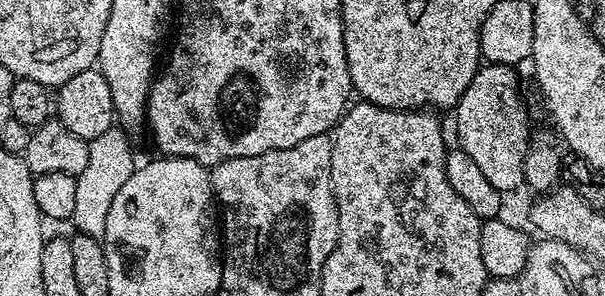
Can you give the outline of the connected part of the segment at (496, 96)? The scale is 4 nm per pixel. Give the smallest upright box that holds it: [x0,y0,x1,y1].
[453,63,529,193]

